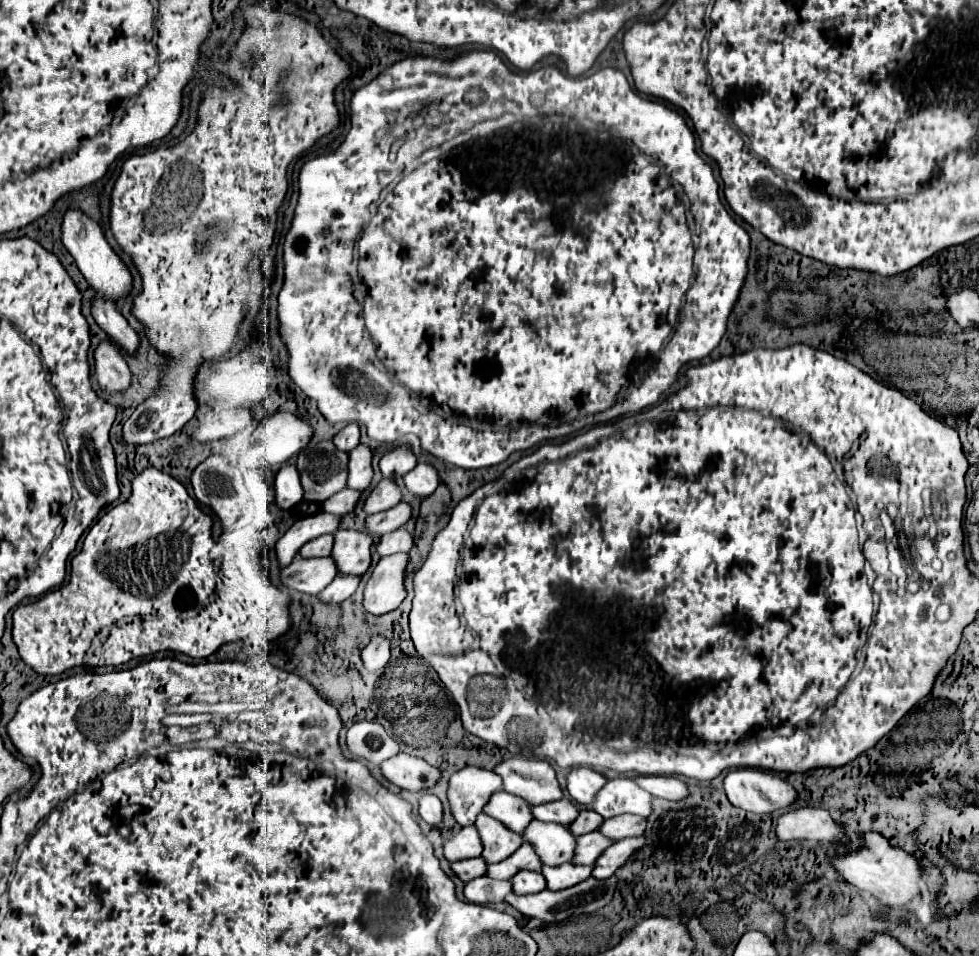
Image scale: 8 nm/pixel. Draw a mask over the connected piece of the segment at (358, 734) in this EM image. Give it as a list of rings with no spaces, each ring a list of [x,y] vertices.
[[[359,721],[347,731],[347,749],[353,757],[379,765],[381,761],[397,755],[399,745],[387,735],[379,723]]]

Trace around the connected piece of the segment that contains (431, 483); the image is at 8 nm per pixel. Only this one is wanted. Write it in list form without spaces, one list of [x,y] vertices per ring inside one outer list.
[[[419,463],[413,471],[409,471],[403,477],[403,481],[405,481],[405,487],[417,497],[429,497],[439,485],[437,471],[425,463]]]

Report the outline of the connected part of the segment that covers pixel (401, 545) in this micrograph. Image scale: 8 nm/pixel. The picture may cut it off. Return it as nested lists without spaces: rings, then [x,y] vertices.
[[[403,527],[393,531],[393,533],[387,533],[381,537],[381,541],[377,543],[375,551],[379,553],[379,557],[385,557],[385,555],[395,555],[395,553],[409,553],[413,545],[413,537],[411,533],[407,533]]]

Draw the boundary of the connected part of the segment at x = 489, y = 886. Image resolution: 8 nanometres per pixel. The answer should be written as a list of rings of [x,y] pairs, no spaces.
[[[479,877],[471,879],[463,887],[463,895],[467,901],[477,903],[477,905],[491,905],[503,901],[503,897],[511,891],[509,881],[495,881],[489,877]]]

